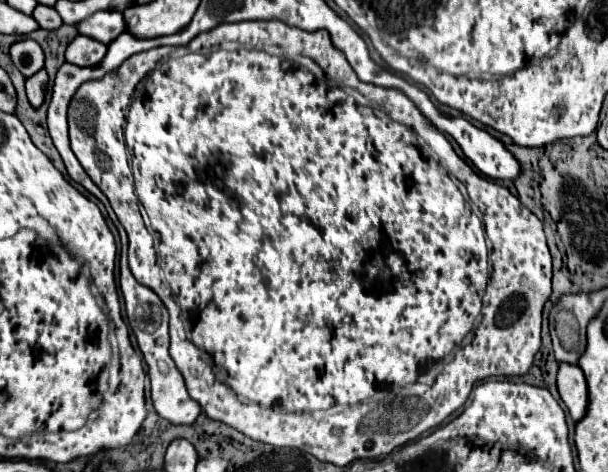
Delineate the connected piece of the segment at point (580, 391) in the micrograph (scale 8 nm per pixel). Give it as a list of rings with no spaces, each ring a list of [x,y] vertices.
[[[559,365],[557,387],[571,419],[579,423],[587,415],[589,407],[589,389],[583,371],[577,365]]]

